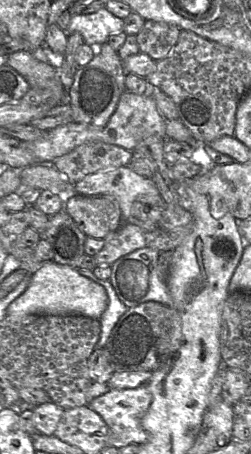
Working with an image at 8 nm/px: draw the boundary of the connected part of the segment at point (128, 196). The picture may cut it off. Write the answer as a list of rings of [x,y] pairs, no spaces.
[[[129,166],[89,174],[74,184],[73,192],[87,196],[113,195],[121,208],[122,223],[131,216],[133,203],[139,195],[159,194],[152,178],[137,174]]]

